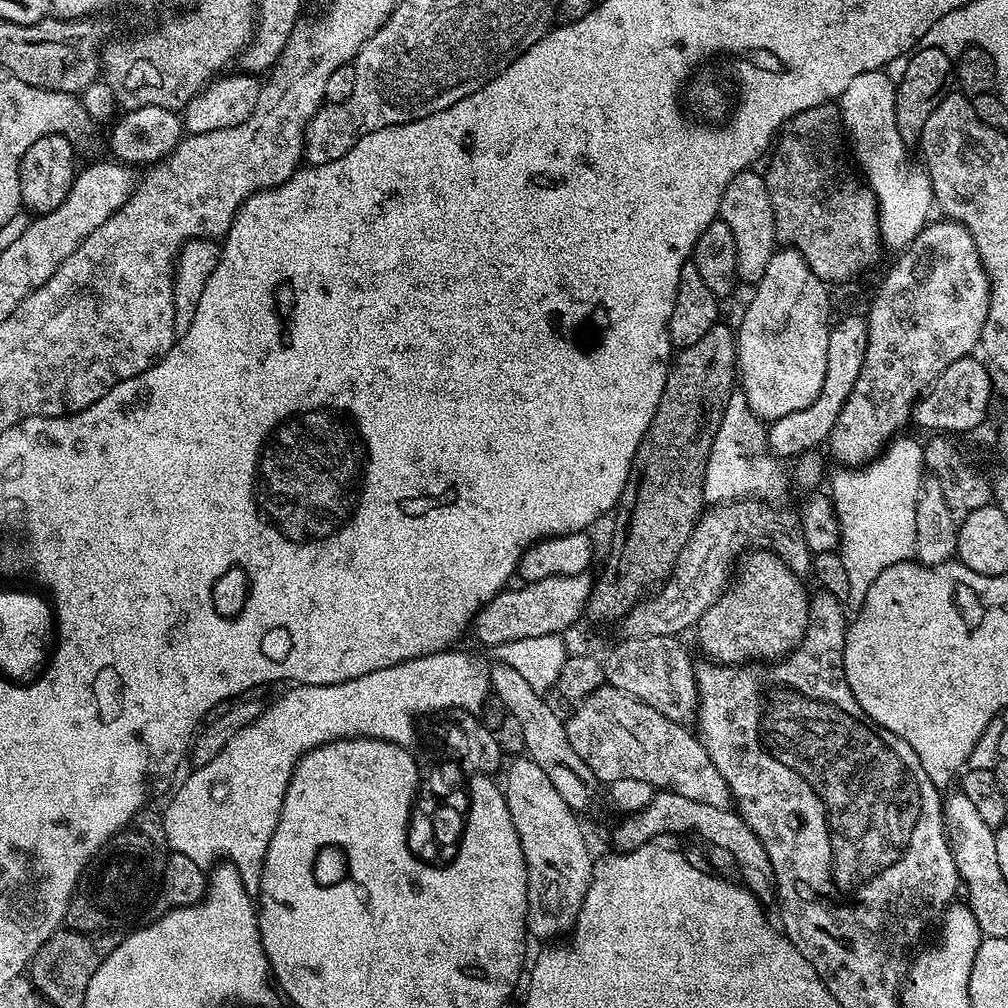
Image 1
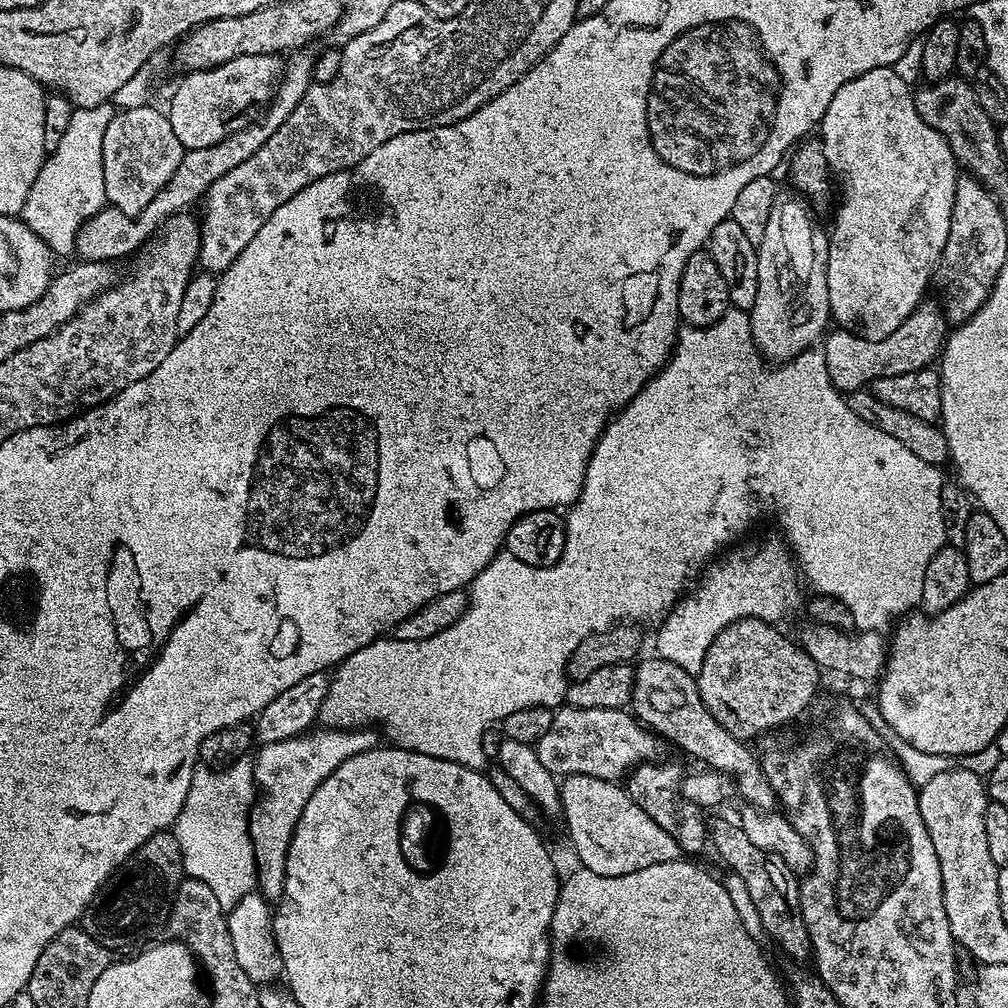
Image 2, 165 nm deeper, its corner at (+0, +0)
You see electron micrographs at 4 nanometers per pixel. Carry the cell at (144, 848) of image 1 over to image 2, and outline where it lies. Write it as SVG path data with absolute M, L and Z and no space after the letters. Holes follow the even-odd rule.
M171 831L154 834L125 863L121 864L118 871L109 879L108 883L96 893L92 903L84 911L82 927L94 942L98 942L104 948L117 950L116 948L128 948L131 944L143 945L151 941L159 928L163 929L168 923L168 915L172 909L172 895L178 890L183 880L184 863L182 862L182 850L178 846L178 838Z

